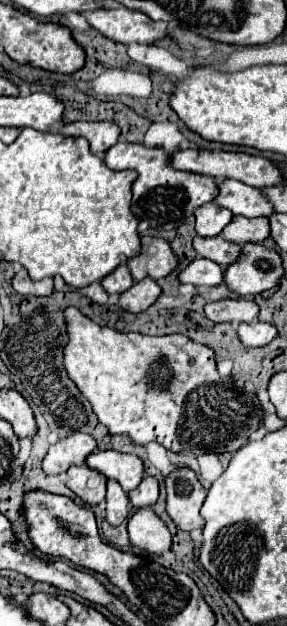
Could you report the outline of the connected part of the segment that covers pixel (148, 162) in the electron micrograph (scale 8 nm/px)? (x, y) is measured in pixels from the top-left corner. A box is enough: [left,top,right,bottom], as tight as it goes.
[104,142,218,230]

